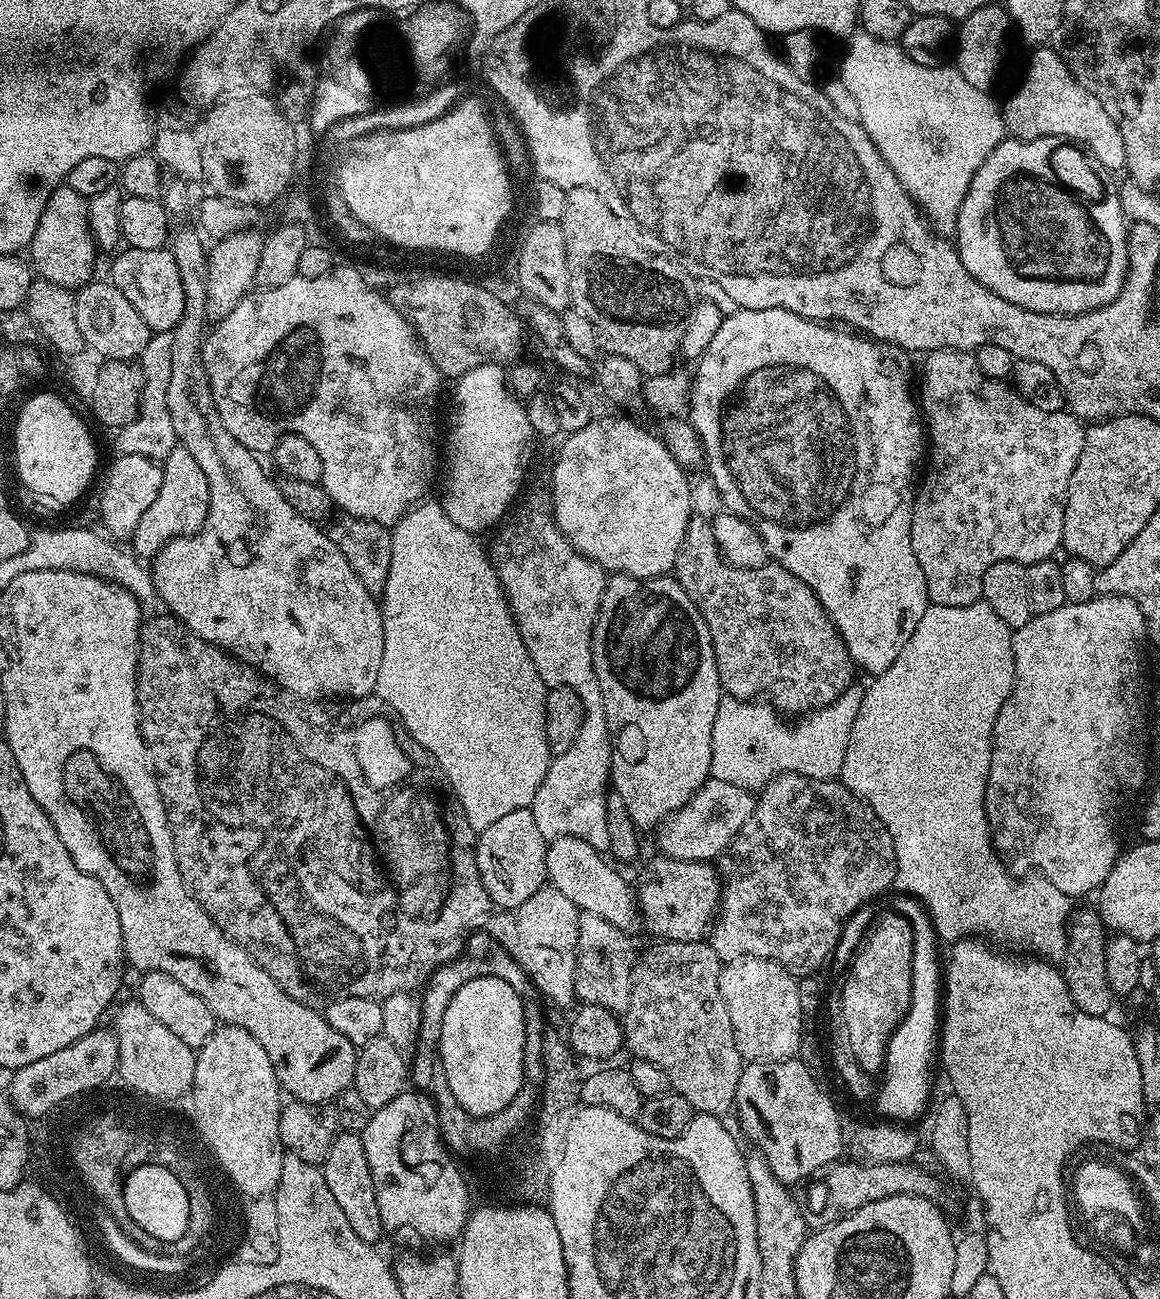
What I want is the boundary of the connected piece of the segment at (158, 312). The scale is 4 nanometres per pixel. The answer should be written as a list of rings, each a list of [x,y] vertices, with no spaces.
[[[125,247],[123,251],[115,253],[117,256],[112,264],[111,284],[118,286],[118,290],[126,294],[130,306],[134,306],[138,314],[142,314],[142,322],[146,322],[153,333],[171,332],[182,318],[186,306],[182,274],[178,274],[178,262],[174,262],[174,254],[167,247],[154,250]]]

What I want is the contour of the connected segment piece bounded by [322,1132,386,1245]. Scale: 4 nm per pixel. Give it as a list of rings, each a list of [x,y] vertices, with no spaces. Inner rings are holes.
[[[355,1132],[336,1135],[334,1146],[330,1146],[330,1154],[324,1159],[322,1171],[326,1186],[330,1186],[330,1194],[334,1194],[334,1202],[338,1202],[342,1214],[346,1214],[346,1222],[350,1222],[350,1230],[354,1230],[362,1242],[379,1245],[380,1235],[385,1235],[386,1229],[382,1214],[378,1214],[378,1194],[374,1194],[374,1178],[370,1174],[370,1162],[366,1162],[363,1135]]]

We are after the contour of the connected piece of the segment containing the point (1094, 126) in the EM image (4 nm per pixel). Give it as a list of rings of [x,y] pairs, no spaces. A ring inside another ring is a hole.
[[[1036,46],[1031,49],[1032,52],[1028,56],[1028,69],[1024,72],[1024,81],[1013,90],[1012,93],[1008,96],[1008,101],[1003,101],[1002,111],[1004,113],[1004,126],[1005,129],[1013,137],[1022,139],[1022,140],[1040,140],[1044,136],[1054,136],[1059,138],[1064,142],[1075,142],[1077,145],[1083,146],[1090,153],[1093,160],[1100,165],[1101,169],[1105,173],[1111,174],[1111,172],[1124,172],[1126,168],[1126,146],[1122,142],[1122,134],[1118,130],[1116,123],[1110,118],[1110,114],[1106,114],[1106,110],[1102,110],[1102,102],[1098,102],[1098,98],[1094,98],[1094,94],[1090,94],[1083,86],[1078,83],[1072,77],[1072,71],[1068,68],[1068,65],[1064,63],[1063,55],[1059,51],[1056,52],[1052,49],[1052,46]]]

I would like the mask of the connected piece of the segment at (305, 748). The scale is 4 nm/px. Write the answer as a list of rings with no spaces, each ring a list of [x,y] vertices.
[[[171,614],[163,615],[154,617],[149,624],[147,621],[140,629],[140,668],[136,671],[136,693],[140,699],[140,733],[144,739],[144,745],[148,748],[148,757],[152,760],[152,771],[156,774],[156,781],[164,799],[164,806],[168,810],[168,823],[172,825],[172,841],[176,851],[176,861],[178,862],[178,870],[184,879],[184,885],[191,890],[194,899],[208,911],[212,921],[221,928],[225,936],[231,938],[238,946],[245,948],[254,958],[254,962],[258,962],[262,966],[262,970],[266,970],[266,974],[270,974],[270,978],[274,978],[274,982],[278,982],[278,986],[282,986],[282,990],[286,994],[290,994],[290,998],[294,998],[298,1002],[320,1006],[320,1003],[323,1005],[325,1002],[331,1002],[338,998],[350,998],[351,996],[354,998],[370,998],[371,1000],[382,1002],[386,998],[390,998],[390,994],[398,994],[399,992],[415,993],[417,990],[423,989],[436,968],[442,967],[444,963],[455,959],[464,951],[466,937],[479,925],[476,923],[487,914],[488,908],[490,909],[486,886],[482,886],[482,878],[478,874],[478,862],[476,861],[476,838],[478,834],[470,826],[462,806],[450,795],[448,779],[444,776],[444,773],[435,766],[429,767],[430,769],[421,768],[421,765],[413,759],[410,762],[410,766],[406,768],[406,774],[396,784],[392,784],[392,782],[388,786],[372,784],[372,780],[368,778],[366,770],[360,764],[358,748],[356,748],[356,736],[358,736],[358,730],[360,730],[360,720],[366,714],[372,712],[372,706],[374,708],[387,706],[388,704],[385,700],[380,699],[375,694],[353,699],[351,701],[351,714],[348,713],[348,708],[344,705],[347,703],[344,702],[303,700],[301,696],[295,696],[292,692],[287,692],[285,688],[281,688],[279,684],[275,684],[264,673],[258,672],[250,667],[249,664],[244,663],[244,661],[236,659],[232,653],[225,652],[223,648],[216,644],[206,642],[201,636],[191,632],[175,616]]]

